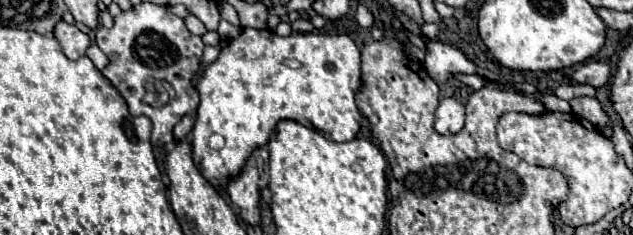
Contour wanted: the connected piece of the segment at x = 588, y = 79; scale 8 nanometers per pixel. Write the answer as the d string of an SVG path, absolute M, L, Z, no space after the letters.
M591 61L591 63L583 63L583 65L575 67L575 71L571 73L571 81L575 81L575 83L589 83L589 85L593 85L597 89L597 87L607 85L609 75L611 75L609 73L609 65Z

